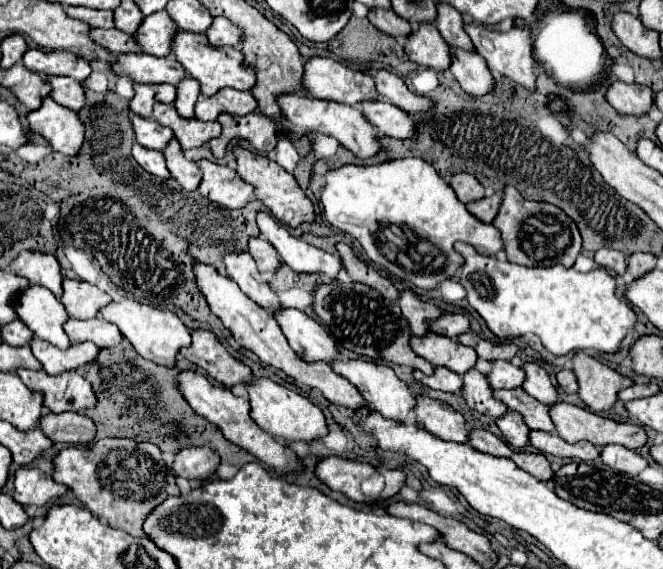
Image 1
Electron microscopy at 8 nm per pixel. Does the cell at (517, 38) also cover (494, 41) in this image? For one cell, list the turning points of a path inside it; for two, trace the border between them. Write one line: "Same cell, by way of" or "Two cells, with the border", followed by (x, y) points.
Same cell, by way of (505, 42)

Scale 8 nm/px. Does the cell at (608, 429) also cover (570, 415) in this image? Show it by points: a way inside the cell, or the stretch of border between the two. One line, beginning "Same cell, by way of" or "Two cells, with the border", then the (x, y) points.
Same cell, by way of (589, 426)

